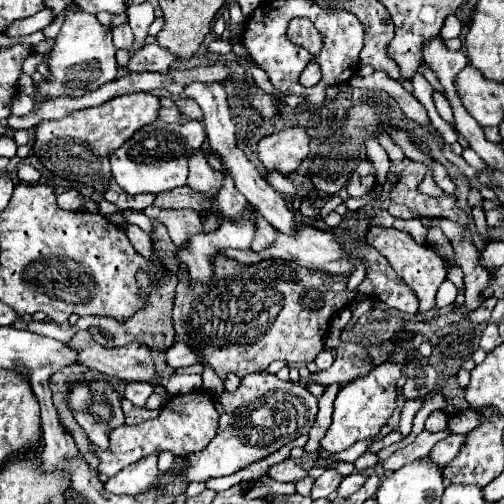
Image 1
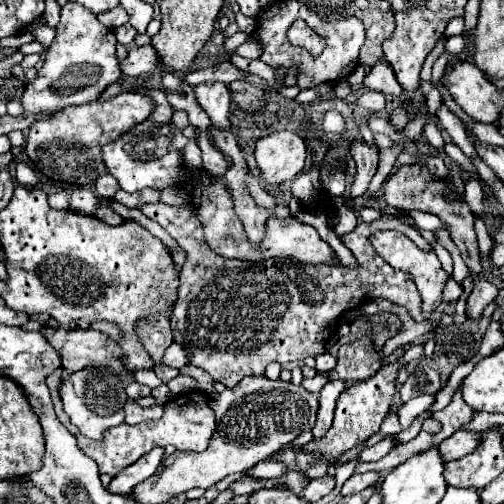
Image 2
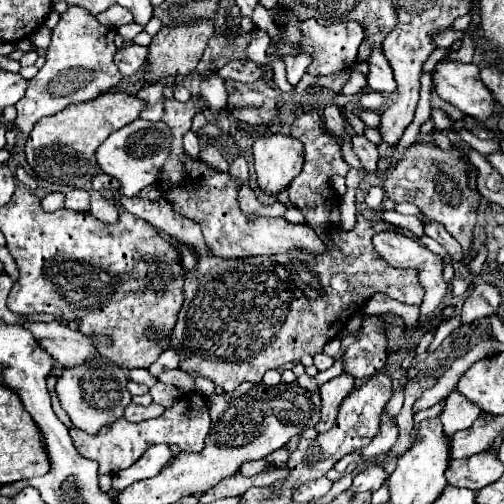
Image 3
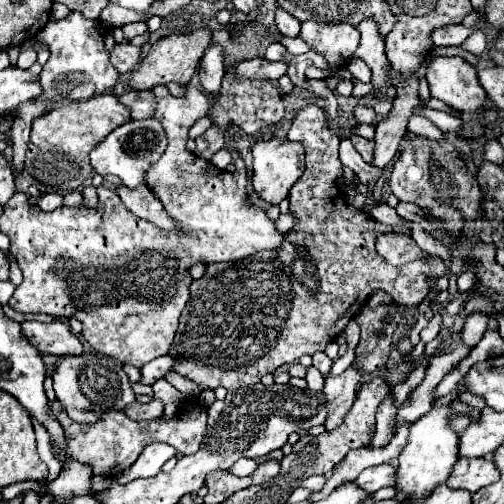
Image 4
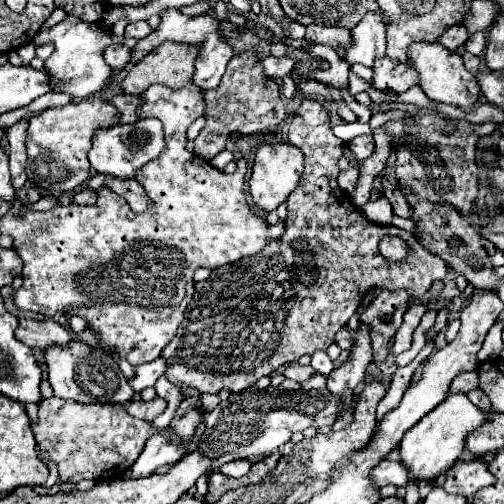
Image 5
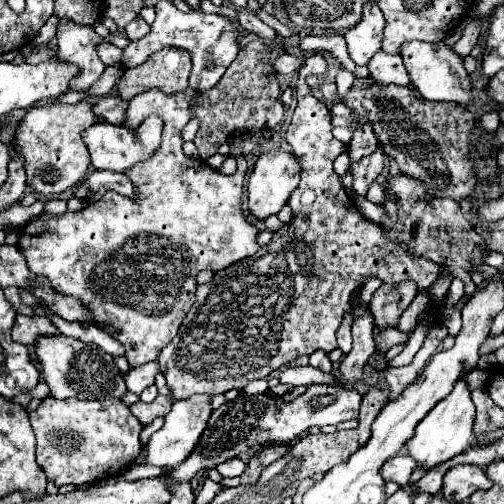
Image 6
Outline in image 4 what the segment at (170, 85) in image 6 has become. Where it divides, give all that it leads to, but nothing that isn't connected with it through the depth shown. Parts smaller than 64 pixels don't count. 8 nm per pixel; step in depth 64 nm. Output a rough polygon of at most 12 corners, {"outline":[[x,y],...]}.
{"outline":[[208,28],[156,40],[128,80],[132,90],[186,86]]}

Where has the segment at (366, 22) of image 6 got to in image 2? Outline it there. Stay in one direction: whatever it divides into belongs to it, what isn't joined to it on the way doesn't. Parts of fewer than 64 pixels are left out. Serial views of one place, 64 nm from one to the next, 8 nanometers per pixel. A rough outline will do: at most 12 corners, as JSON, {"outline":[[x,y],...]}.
{"outline":[[386,60],[374,64],[364,86],[390,96],[402,88]]}

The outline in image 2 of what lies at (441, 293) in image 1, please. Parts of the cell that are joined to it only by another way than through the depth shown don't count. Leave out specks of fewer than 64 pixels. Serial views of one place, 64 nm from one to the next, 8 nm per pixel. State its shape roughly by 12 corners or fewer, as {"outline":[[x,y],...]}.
{"outline":[[449,278],[444,286],[446,302],[456,302],[464,294],[462,286]]}

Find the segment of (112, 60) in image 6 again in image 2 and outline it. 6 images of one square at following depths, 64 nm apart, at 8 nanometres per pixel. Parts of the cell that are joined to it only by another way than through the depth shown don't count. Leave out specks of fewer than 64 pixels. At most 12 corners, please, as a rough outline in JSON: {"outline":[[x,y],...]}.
{"outline":[[134,46],[120,60],[124,76],[162,70],[152,46]]}

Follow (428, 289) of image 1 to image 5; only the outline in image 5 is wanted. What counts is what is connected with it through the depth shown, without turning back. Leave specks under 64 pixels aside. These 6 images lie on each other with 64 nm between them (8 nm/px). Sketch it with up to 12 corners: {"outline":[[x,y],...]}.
{"outline":[[388,236],[380,252],[388,260],[402,260],[408,248],[400,238]]}

